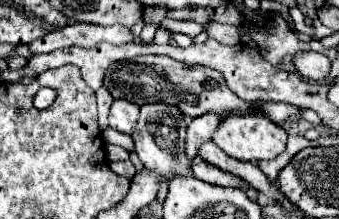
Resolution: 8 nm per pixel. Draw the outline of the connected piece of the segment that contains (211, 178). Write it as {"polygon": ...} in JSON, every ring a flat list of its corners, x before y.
{"polygon":[[196,159,192,163,192,171,194,171,194,177,198,177,204,183,230,187,230,189,242,189,248,195,248,199,252,199,252,201,256,201,256,197,258,197,258,191,254,187,250,187,244,179,238,179,234,175,226,175,224,171,218,171,216,167,210,167,208,163,202,163,202,159]]}

